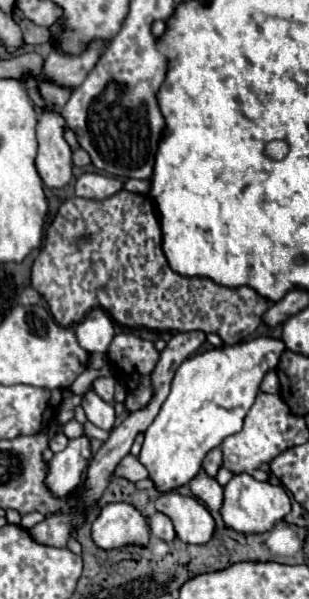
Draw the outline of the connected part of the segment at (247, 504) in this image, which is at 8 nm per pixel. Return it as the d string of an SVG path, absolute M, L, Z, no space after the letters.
M247 473L233 475L233 479L225 485L225 501L223 501L221 515L225 525L229 525L231 529L237 529L239 533L265 533L273 525L283 521L283 517L289 511L291 511L289 495L279 485L257 481Z

